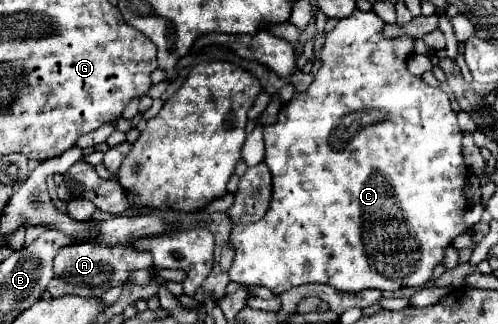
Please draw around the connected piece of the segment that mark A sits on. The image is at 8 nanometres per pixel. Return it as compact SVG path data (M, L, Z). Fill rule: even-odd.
M76 243L76 245L66 245L60 249L60 253L54 257L54 277L48 285L48 293L52 297L60 295L80 295L80 297L102 297L110 287L120 285L126 281L126 277L136 271L136 269L146 269L154 273L162 281L174 281L182 283L184 273L178 269L156 269L152 265L152 255L146 251L134 251L134 249L100 249L98 245L92 243Z

